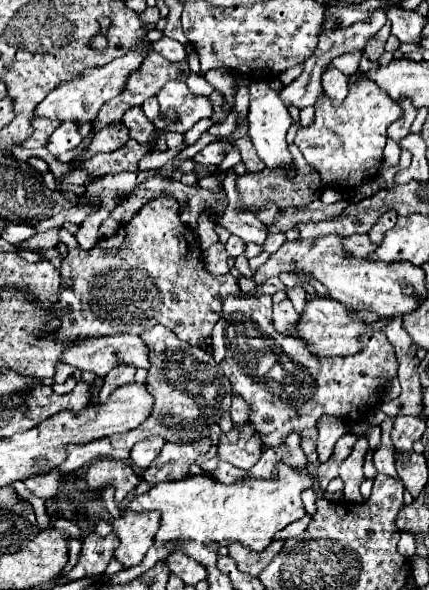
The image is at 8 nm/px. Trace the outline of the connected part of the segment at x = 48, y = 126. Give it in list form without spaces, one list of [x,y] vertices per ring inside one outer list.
[[[35,118],[35,120],[31,122],[33,134],[31,134],[27,140],[23,140],[21,146],[23,146],[23,148],[39,148],[39,146],[43,146],[43,144],[47,142],[47,138],[53,134],[53,130],[59,128],[59,124],[61,124],[61,122],[55,122],[55,120]]]

